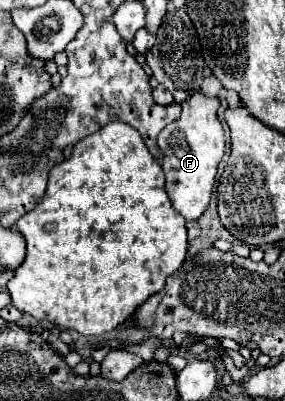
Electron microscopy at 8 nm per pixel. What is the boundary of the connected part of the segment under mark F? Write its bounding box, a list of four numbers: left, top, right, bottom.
[158,92,224,222]

